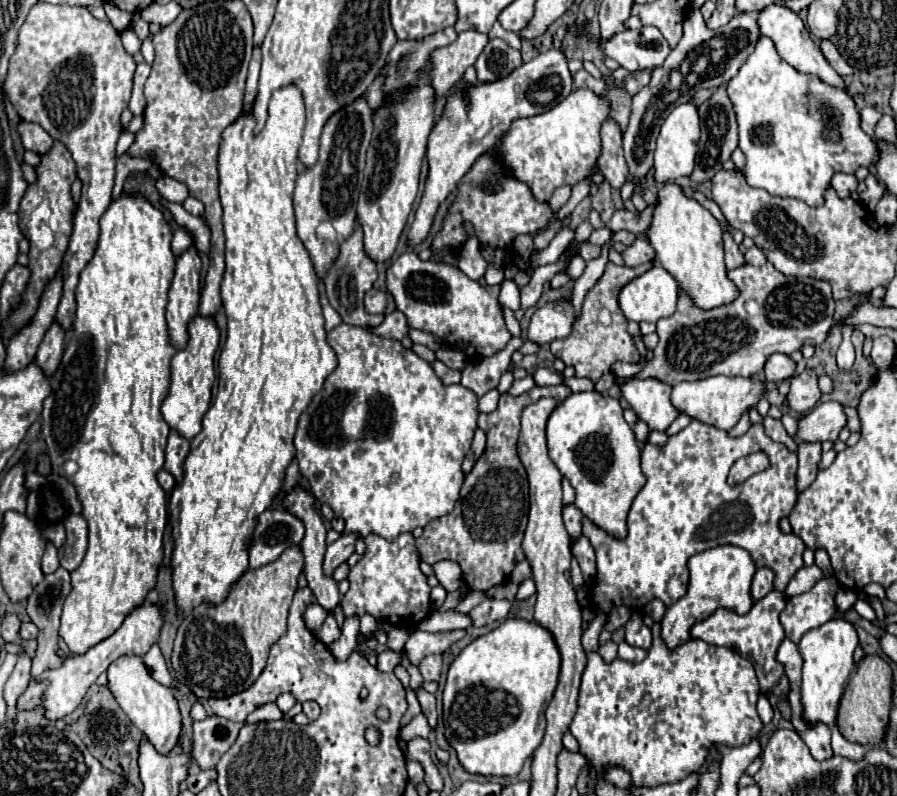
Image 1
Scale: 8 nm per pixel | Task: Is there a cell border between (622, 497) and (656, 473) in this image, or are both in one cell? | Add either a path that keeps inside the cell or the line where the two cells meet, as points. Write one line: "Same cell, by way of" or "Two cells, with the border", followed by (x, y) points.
Two cells, with the border (626, 537), (628, 534), (626, 521), (628, 520), (629, 510), (635, 496), (646, 484), (646, 476), (643, 474), (640, 465), (642, 447)

